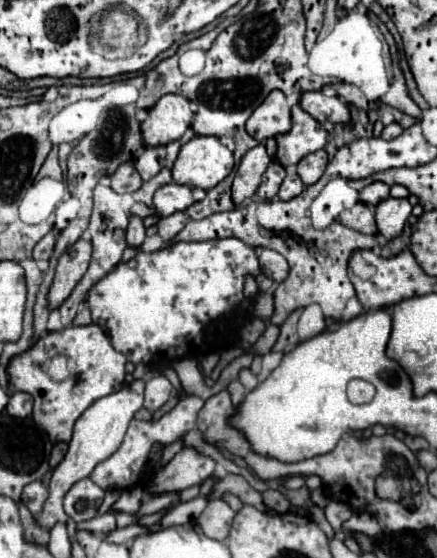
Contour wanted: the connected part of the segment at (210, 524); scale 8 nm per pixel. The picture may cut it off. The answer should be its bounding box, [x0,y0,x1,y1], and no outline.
[198,499,234,541]

